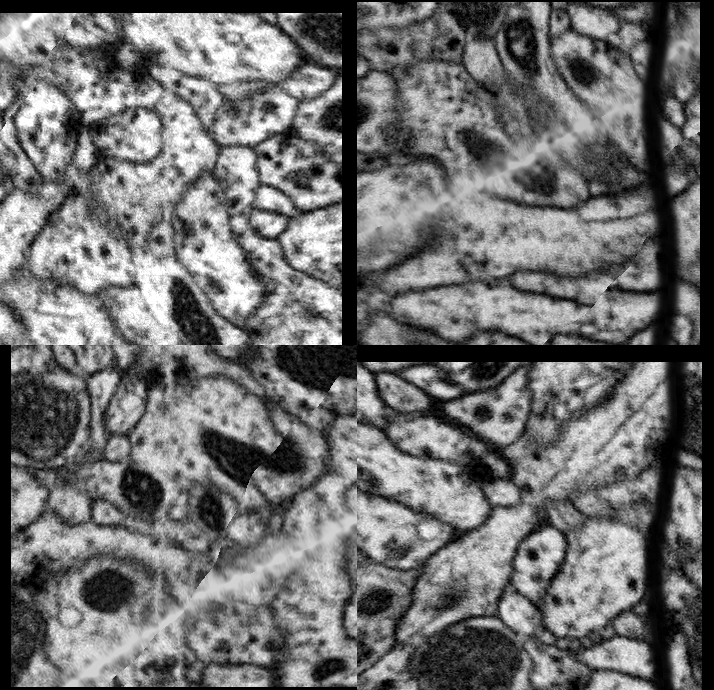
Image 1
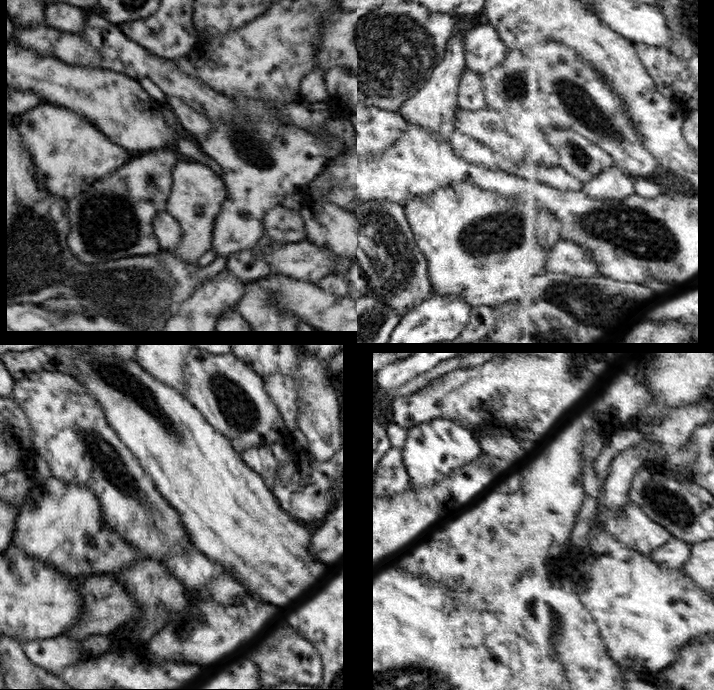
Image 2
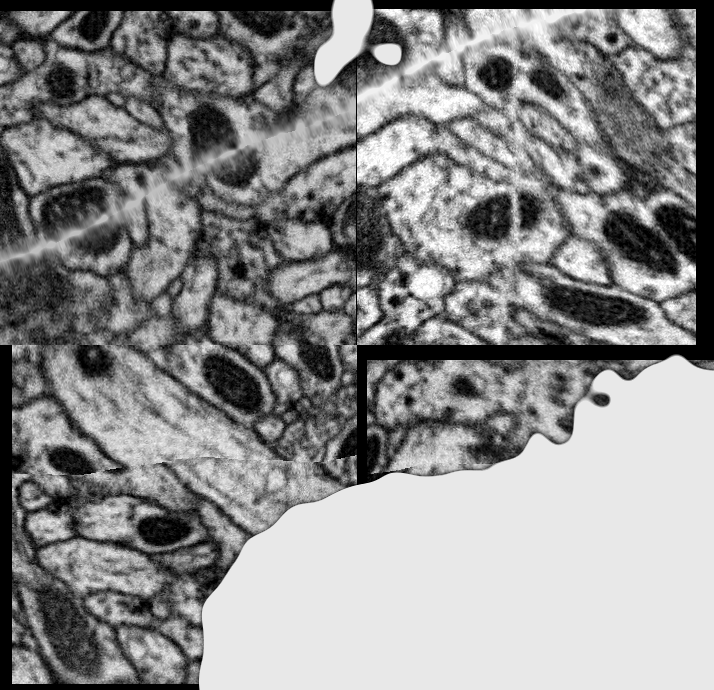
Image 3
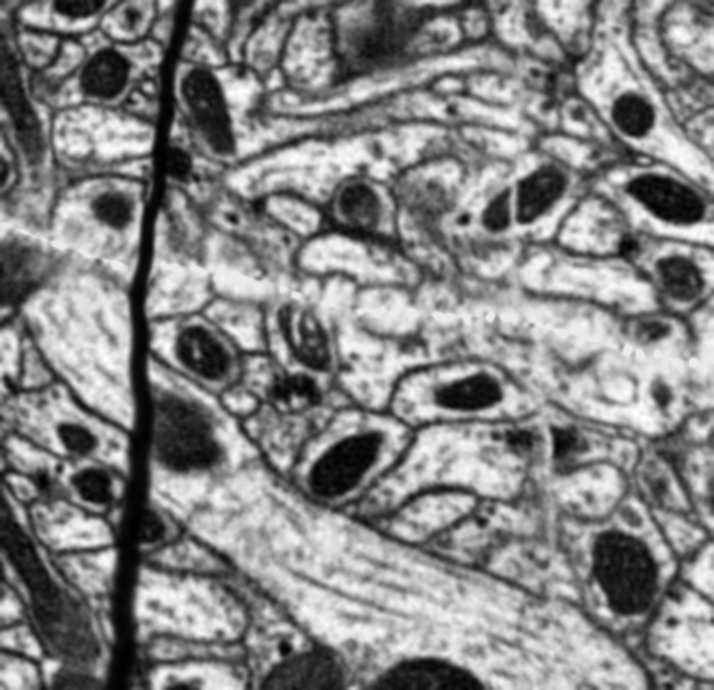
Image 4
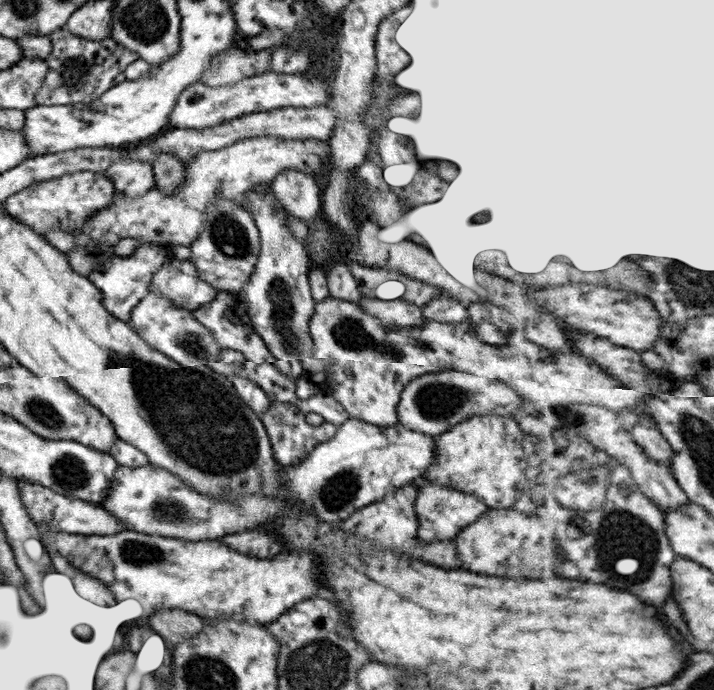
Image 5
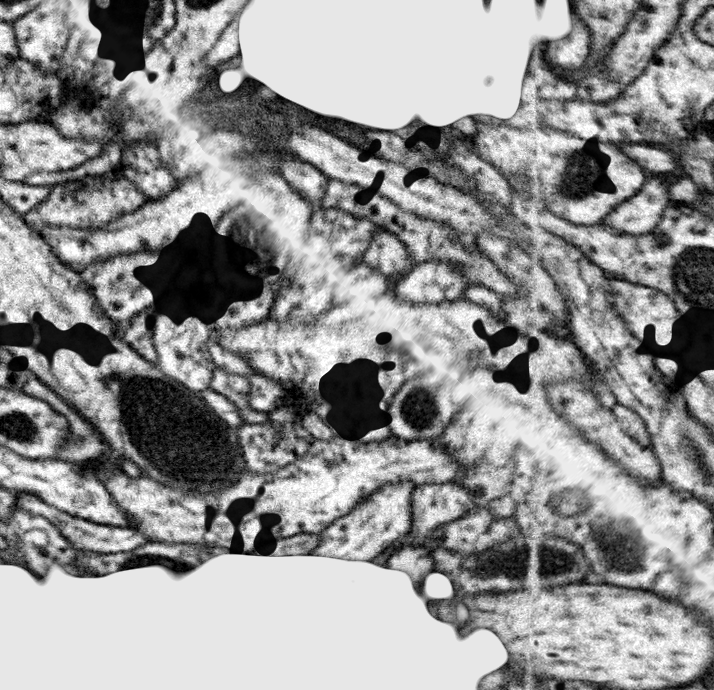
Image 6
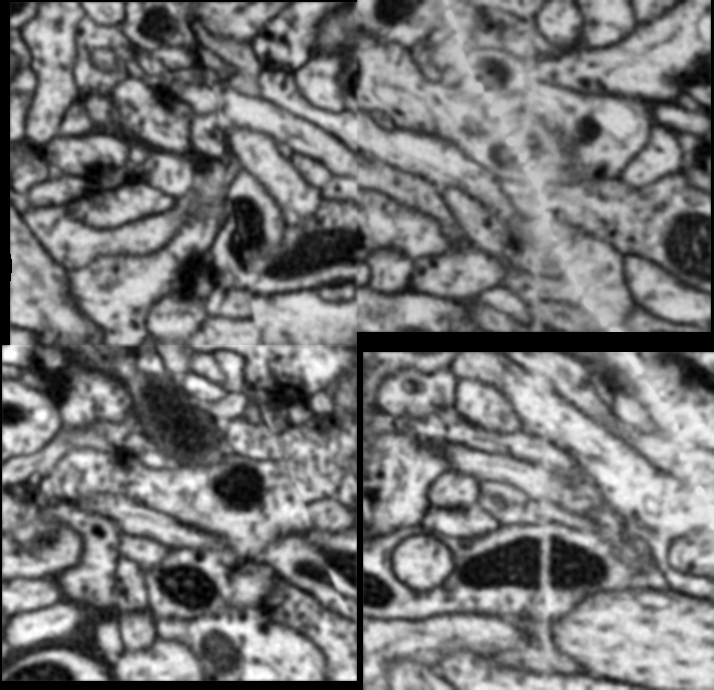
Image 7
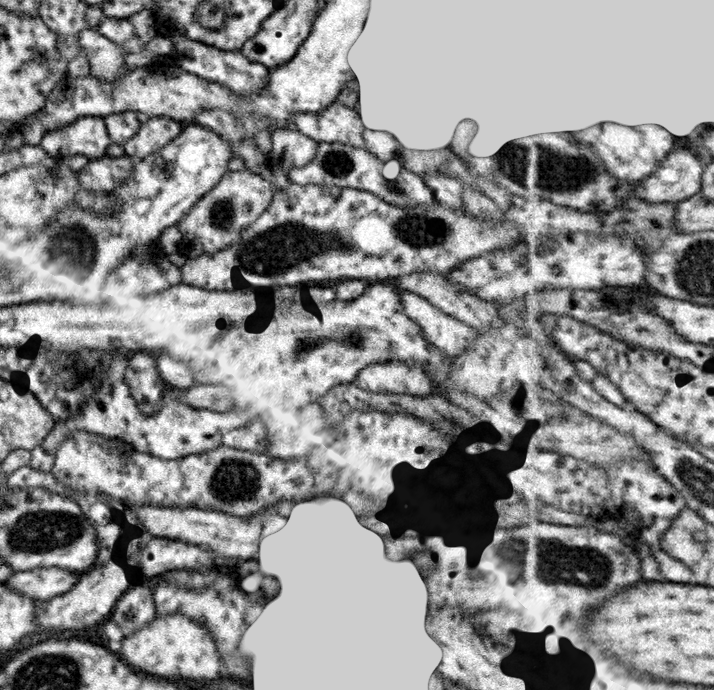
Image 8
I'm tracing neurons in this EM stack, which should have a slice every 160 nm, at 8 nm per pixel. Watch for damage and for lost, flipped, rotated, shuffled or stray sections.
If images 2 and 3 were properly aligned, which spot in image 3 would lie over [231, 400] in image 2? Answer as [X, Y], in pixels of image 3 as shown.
[246, 395]

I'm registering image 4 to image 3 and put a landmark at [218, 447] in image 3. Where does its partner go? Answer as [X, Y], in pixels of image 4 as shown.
[190, 432]

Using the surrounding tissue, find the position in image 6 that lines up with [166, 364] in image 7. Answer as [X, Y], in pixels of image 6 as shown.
[162, 372]

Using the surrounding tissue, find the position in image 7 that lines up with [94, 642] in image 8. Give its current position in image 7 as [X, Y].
[95, 647]

